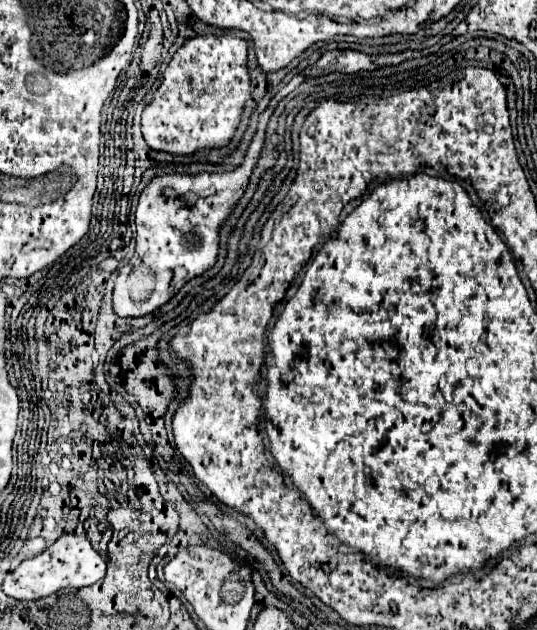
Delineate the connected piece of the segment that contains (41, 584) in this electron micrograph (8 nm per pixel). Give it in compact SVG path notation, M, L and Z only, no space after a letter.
M62 534L54 544L50 544L42 554L24 560L14 572L6 576L2 582L4 594L16 600L38 600L46 598L62 588L82 588L92 586L94 582L102 580L106 574L106 562L102 556L92 548L86 536L78 534Z

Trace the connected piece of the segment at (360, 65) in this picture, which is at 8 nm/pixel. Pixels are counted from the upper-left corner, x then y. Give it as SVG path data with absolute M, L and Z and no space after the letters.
M330 50L320 56L320 60L303 73L295 75L292 80L274 96L265 111L259 115L256 134L246 154L246 160L240 168L222 174L162 174L152 178L152 182L140 194L140 202L136 208L136 250L130 262L118 270L118 278L112 290L112 308L120 318L140 318L152 314L160 306L164 306L182 284L188 280L202 276L216 264L220 250L220 230L228 216L234 212L238 200L242 198L252 168L258 164L265 142L265 132L269 119L278 103L293 92L306 76L324 76L330 72L356 74L356 72L372 72L384 66L394 66L406 60L422 57L421 51L406 50L402 54L382 54L368 56L356 50Z

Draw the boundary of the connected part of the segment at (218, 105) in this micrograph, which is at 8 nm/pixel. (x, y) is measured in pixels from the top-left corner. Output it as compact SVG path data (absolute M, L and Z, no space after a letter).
M226 32L222 36L200 34L186 40L172 56L162 76L162 84L158 86L152 102L142 112L142 136L146 144L156 152L168 152L172 156L192 156L198 150L216 150L228 146L240 124L244 106L252 94L246 60L248 42L234 32Z

